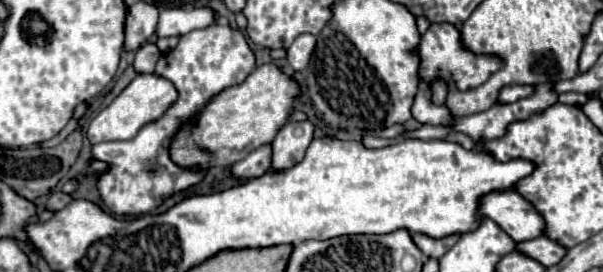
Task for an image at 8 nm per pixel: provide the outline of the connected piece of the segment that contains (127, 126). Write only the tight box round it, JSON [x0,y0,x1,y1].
[87,73,175,145]

